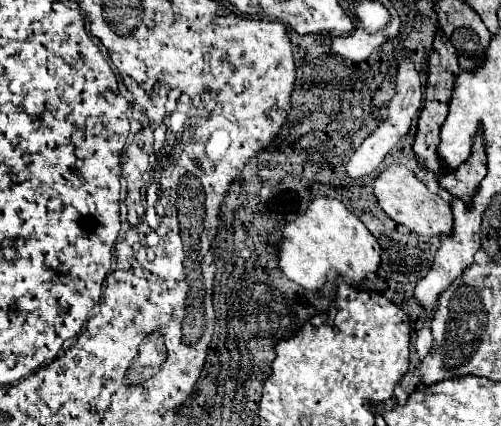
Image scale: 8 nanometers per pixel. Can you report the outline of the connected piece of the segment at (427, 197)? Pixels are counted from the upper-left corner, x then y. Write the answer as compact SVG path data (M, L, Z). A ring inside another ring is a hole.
M390 166L374 180L374 194L380 208L396 222L420 236L450 236L454 230L454 216L450 212L450 202L432 194L410 170L404 166Z

